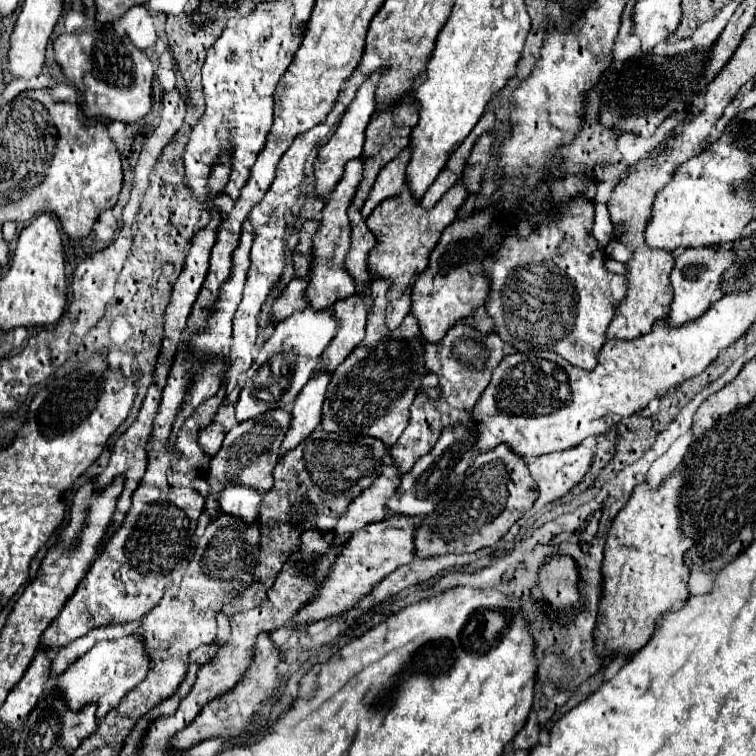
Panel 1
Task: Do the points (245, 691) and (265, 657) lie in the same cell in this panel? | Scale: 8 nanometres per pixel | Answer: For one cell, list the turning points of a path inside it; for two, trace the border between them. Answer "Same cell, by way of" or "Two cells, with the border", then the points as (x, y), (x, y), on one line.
Same cell, by way of (258, 675)

